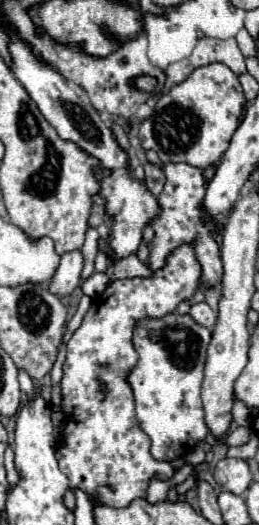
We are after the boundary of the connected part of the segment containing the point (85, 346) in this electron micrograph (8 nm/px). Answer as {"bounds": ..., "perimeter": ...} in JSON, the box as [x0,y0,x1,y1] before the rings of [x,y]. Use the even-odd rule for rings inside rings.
{"bounds":[56,245,200,507],"perimeter":[[[182,245],[154,277],[114,281],[100,295],[100,301],[98,297],[92,301],[80,329],[68,341],[62,377],[62,407],[68,423],[66,439],[64,445],[58,445],[56,459],[62,473],[70,479],[70,487],[80,487],[90,497],[100,497],[106,505],[126,507],[132,499],[146,495],[150,479],[166,481],[174,475],[170,463],[156,461],[150,455],[150,439],[136,421],[132,389],[126,375],[138,361],[132,345],[134,325],[146,317],[172,313],[180,301],[196,293],[198,279],[200,265],[194,257],[194,249],[192,245]],[[102,381],[108,393],[102,393]]]}

